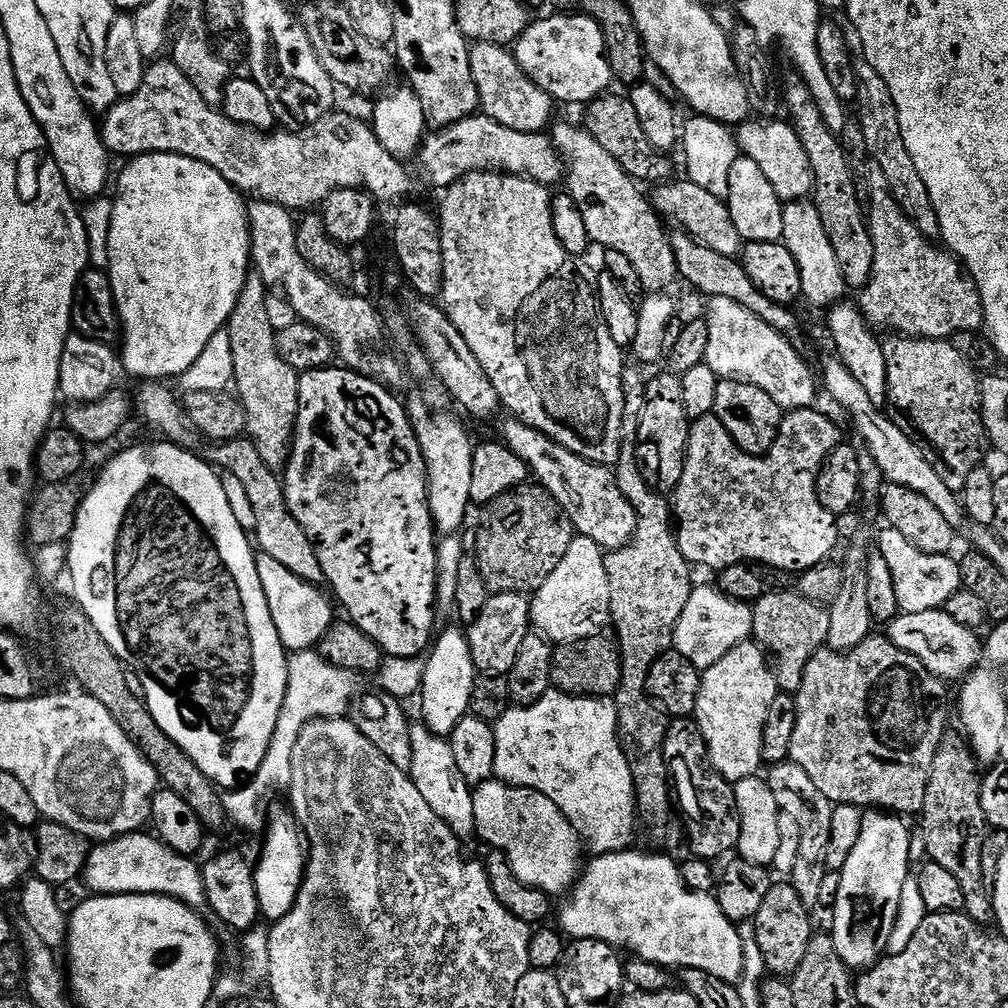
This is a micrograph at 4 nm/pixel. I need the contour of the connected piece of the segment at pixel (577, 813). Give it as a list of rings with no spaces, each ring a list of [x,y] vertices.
[[[550,690],[540,700],[527,706],[509,707],[508,713],[495,721],[496,730],[496,771],[495,775],[506,784],[515,784],[518,788],[533,788],[542,794],[546,794],[564,811],[564,817],[576,827],[576,833],[581,841],[586,842],[589,853],[596,856],[605,856],[608,852],[622,852],[633,847],[632,839],[638,836],[638,805],[636,803],[636,778],[634,764],[622,743],[622,736],[616,731],[620,728],[621,709],[617,707],[615,699],[593,698],[590,696],[569,696],[568,693],[559,690]]]

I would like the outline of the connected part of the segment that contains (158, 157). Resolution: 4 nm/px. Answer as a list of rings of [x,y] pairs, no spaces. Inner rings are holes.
[[[151,152],[145,156],[137,156],[129,159],[128,164],[124,168],[124,173],[120,176],[120,197],[115,197],[112,205],[112,224],[110,226],[110,238],[108,239],[108,258],[110,261],[110,275],[113,281],[118,282],[118,300],[121,305],[121,319],[124,321],[124,327],[122,330],[122,359],[124,362],[124,371],[130,377],[137,376],[137,381],[140,382],[164,382],[169,378],[167,376],[176,376],[176,378],[183,377],[185,372],[193,371],[197,367],[196,364],[200,360],[200,355],[208,348],[208,343],[219,334],[223,328],[231,321],[232,315],[236,313],[236,309],[240,307],[242,303],[242,297],[246,292],[246,285],[249,283],[248,280],[248,260],[250,264],[250,245],[254,240],[254,228],[250,223],[250,217],[248,214],[248,204],[246,203],[245,197],[236,189],[235,186],[229,180],[224,178],[218,170],[214,170],[206,162],[198,162],[194,158],[186,158],[185,156],[179,156],[178,154],[170,154],[169,152]]]

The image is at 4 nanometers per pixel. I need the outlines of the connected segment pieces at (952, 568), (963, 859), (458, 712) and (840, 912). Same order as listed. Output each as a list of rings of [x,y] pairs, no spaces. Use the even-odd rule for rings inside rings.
[[[888,526],[885,529],[880,536],[878,551],[890,565],[890,574],[894,574],[894,590],[898,594],[901,613],[918,614],[926,610],[943,609],[962,587],[959,563],[951,555],[923,552],[894,527]]]
[[[945,735],[938,754],[932,763],[930,786],[926,794],[924,811],[924,848],[931,863],[943,866],[954,874],[964,895],[963,911],[974,922],[988,926],[995,921],[996,911],[992,905],[992,894],[982,874],[982,850],[990,835],[988,819],[982,810],[982,776],[976,773],[978,761],[967,739],[963,735]]]
[[[448,628],[442,632],[435,637],[434,647],[427,657],[424,665],[424,687],[420,689],[418,696],[419,699],[424,699],[424,716],[429,720],[427,723],[431,731],[435,735],[448,738],[458,722],[462,722],[462,718],[469,715],[478,681],[478,669],[465,629]]]
[[[876,810],[871,814],[863,817],[863,827],[861,836],[857,842],[851,855],[848,856],[848,861],[844,863],[840,875],[840,891],[836,895],[834,901],[834,909],[836,908],[836,917],[832,920],[832,940],[836,943],[836,952],[840,955],[840,960],[844,964],[849,964],[852,968],[860,968],[859,970],[869,970],[879,964],[885,953],[888,952],[888,943],[891,942],[891,935],[894,934],[895,924],[899,918],[901,905],[905,903],[906,891],[904,887],[908,884],[908,863],[912,860],[912,836],[908,833],[908,828],[903,824],[901,817],[896,814],[885,814],[883,811]]]

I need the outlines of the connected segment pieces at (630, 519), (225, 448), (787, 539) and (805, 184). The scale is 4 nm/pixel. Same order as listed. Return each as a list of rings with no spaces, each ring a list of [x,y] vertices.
[[[515,418],[505,422],[502,440],[511,452],[528,464],[540,487],[564,507],[564,513],[570,517],[572,527],[579,535],[594,538],[594,542],[605,550],[624,548],[631,543],[636,533],[636,510],[619,488],[617,473],[611,467],[585,460]]]
[[[241,438],[216,442],[211,447],[212,449],[206,452],[208,463],[213,466],[225,464],[232,471],[235,479],[244,483],[244,489],[253,498],[257,514],[258,533],[260,532],[260,544],[264,547],[261,549],[267,555],[278,558],[278,562],[282,562],[288,569],[298,573],[304,579],[312,581],[317,586],[323,585],[326,580],[325,557],[316,541],[308,535],[304,525],[296,521],[294,514],[288,508],[288,500],[284,496],[281,477],[264,461],[255,443],[251,439]]]
[[[815,407],[797,408],[789,411],[780,422],[780,436],[772,445],[772,451],[765,456],[750,456],[747,452],[743,452],[736,445],[734,438],[726,430],[726,426],[722,426],[722,422],[715,414],[711,416],[701,416],[692,424],[692,433],[688,436],[688,459],[684,463],[684,473],[679,484],[674,489],[674,520],[678,525],[678,537],[682,554],[692,566],[701,564],[704,568],[716,568],[715,570],[723,570],[729,568],[732,564],[742,564],[745,562],[759,562],[767,567],[779,570],[781,573],[793,572],[799,574],[810,570],[814,566],[824,563],[833,555],[836,544],[841,543],[836,525],[837,515],[826,509],[822,502],[819,501],[819,490],[817,488],[817,476],[824,465],[824,461],[829,455],[839,447],[842,443],[840,437],[840,428],[828,416],[816,412]]]
[[[752,118],[739,125],[735,135],[739,151],[745,157],[758,162],[759,167],[774,186],[774,193],[780,201],[807,200],[813,195],[816,175],[812,173],[812,159],[808,157],[806,146],[802,138],[798,138],[796,129],[791,123],[780,118]]]

